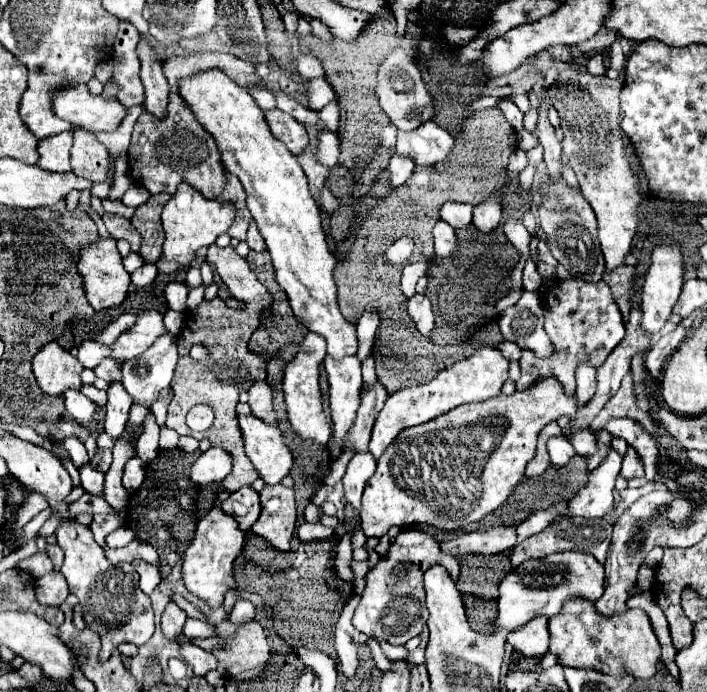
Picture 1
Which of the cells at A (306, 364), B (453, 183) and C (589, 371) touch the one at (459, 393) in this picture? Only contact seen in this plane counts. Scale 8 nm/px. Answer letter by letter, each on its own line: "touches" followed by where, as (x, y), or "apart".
A: apart
B: touches (418, 384)
C: apart

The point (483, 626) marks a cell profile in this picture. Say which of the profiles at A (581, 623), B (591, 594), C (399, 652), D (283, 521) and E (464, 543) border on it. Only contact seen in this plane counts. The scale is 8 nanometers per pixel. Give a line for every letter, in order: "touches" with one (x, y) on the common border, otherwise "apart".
A: apart
B: touches (496, 615)
C: apart
D: apart
E: apart

